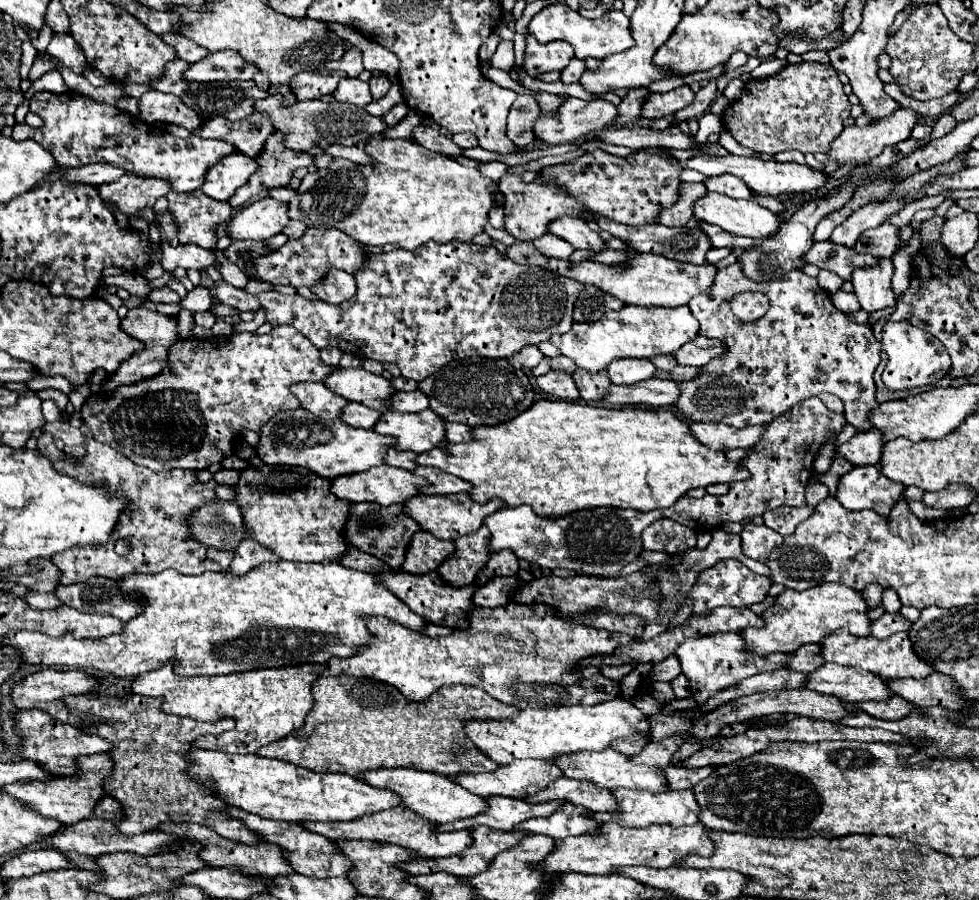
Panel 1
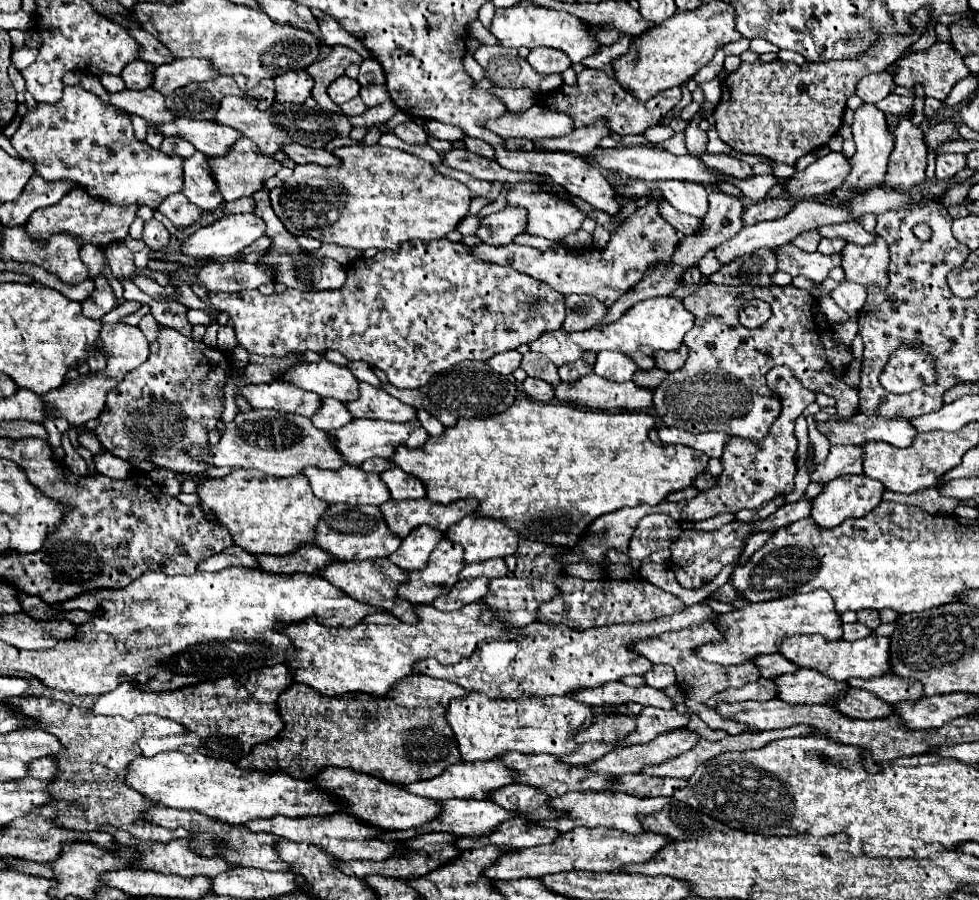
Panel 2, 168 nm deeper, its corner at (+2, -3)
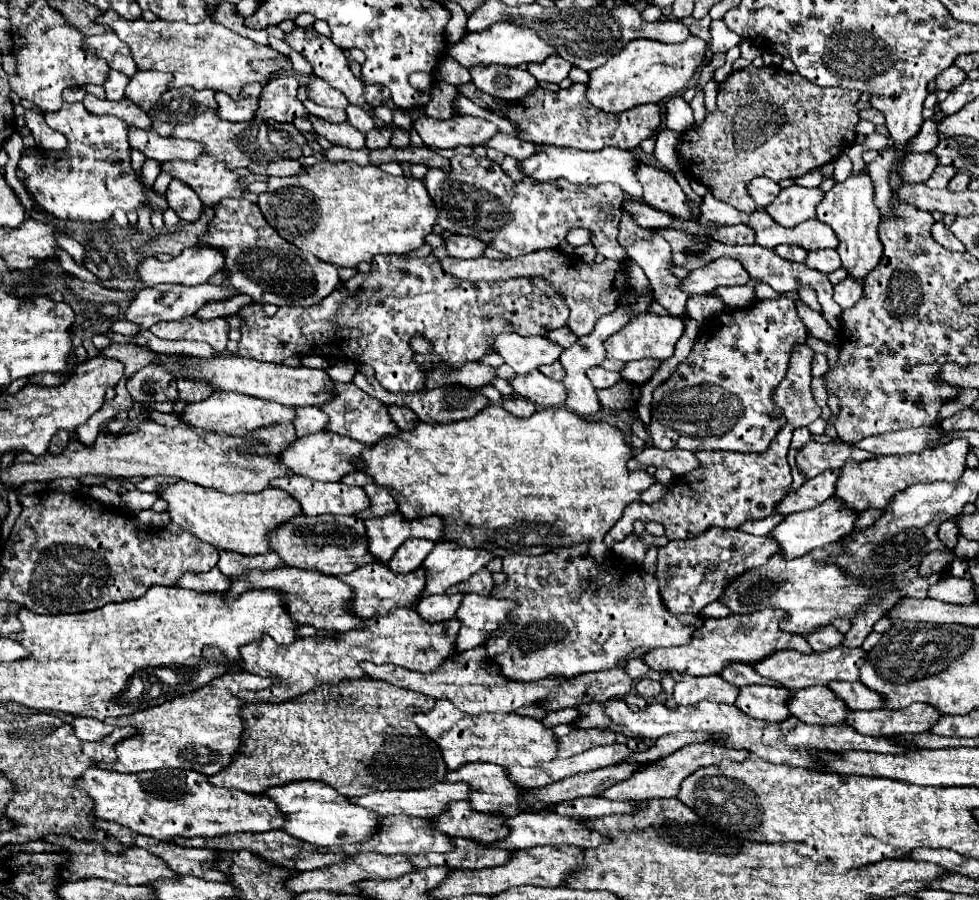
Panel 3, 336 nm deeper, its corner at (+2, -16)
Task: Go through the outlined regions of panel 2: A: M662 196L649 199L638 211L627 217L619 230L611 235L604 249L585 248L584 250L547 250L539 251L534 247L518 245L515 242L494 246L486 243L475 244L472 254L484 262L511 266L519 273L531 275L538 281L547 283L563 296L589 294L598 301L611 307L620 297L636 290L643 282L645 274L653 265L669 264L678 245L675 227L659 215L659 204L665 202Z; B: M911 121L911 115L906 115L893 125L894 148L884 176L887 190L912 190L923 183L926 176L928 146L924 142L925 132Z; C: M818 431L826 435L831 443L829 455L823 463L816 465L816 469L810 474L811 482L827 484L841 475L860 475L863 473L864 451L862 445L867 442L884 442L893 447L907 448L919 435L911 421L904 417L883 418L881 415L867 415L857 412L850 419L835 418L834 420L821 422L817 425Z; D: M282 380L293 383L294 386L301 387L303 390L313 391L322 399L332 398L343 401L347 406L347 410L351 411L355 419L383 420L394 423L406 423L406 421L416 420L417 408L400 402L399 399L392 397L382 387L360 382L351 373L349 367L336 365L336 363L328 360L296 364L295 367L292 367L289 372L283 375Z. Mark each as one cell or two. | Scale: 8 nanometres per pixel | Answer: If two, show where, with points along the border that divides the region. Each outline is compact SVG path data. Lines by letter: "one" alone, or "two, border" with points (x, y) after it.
A: one
B: one
C: two, border (861, 445), (835, 444), (831, 446)
D: two, border (360, 382), (358, 386), (359, 396), (355, 400), (348, 400), (345, 403)

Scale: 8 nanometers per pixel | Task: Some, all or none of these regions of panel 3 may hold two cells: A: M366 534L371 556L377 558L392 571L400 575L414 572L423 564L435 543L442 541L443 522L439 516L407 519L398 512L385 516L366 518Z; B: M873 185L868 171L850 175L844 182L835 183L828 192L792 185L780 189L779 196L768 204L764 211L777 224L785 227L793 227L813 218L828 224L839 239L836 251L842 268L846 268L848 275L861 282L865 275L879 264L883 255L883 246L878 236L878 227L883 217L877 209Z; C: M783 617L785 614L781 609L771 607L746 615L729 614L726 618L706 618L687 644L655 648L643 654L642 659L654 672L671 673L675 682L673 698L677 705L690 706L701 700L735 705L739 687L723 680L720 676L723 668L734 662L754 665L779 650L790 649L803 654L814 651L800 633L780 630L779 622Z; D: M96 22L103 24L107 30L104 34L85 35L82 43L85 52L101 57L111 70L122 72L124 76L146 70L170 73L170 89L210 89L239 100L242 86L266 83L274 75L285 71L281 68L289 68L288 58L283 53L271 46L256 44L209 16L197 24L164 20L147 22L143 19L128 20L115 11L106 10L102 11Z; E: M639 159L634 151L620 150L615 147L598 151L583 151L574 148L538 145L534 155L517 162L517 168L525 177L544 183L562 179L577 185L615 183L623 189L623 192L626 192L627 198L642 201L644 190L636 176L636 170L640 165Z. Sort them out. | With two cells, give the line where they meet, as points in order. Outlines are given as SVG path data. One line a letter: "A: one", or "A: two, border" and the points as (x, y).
A: two, border (435, 542), (431, 539), (419, 537), (409, 538), (394, 551), (394, 554), (386, 564)
B: two, border (826, 192), (815, 207), (816, 217)
C: two, border (670, 672), (675, 670), (693, 675), (719, 675)
D: two, border (107, 30), (115, 33), (130, 49), (130, 54), (138, 70)
E: one

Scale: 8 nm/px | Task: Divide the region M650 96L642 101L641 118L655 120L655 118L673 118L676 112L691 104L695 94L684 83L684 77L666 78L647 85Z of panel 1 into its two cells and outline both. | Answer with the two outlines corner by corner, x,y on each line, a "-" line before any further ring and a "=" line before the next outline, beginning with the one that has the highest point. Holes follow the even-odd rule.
675,77
675,78
666,78
663,80
657,80
647,85
646,89
650,91
650,93
660,93
664,94
665,92
669,92
671,90
675,90
675,88
679,88
679,86
684,86
684,77
=
687,85
679,86
679,88
664,94
650,93
650,96
642,101
641,112
638,115
641,118
647,118
647,120
664,117
673,118
676,112
691,104
693,99
695,99
695,94

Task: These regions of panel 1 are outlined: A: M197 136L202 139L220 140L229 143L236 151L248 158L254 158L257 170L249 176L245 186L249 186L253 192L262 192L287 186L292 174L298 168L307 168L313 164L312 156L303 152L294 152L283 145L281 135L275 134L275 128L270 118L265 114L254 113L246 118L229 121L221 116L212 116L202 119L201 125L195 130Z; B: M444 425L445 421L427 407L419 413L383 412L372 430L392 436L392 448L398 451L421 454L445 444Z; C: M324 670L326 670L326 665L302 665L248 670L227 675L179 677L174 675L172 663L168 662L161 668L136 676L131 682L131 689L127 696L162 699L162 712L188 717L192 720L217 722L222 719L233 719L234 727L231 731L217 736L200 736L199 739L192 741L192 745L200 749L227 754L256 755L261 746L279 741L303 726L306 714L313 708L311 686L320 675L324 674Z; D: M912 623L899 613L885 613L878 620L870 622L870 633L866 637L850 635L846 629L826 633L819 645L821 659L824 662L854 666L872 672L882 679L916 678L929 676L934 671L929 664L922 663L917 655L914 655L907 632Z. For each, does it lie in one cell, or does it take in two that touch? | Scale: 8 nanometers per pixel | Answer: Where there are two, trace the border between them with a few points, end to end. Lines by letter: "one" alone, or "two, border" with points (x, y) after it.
A: two, border (274, 134), (269, 135), (264, 140), (260, 151), (253, 157)
B: one
C: one
D: two, border (906, 632), (895, 631), (881, 638), (867, 635)

